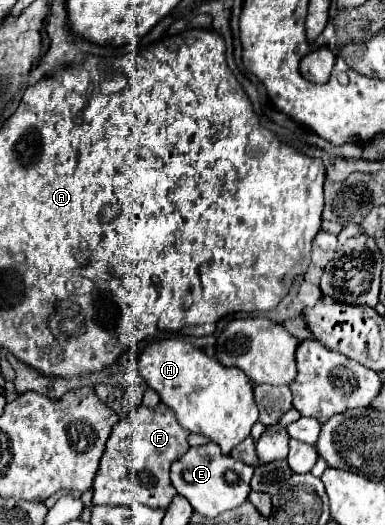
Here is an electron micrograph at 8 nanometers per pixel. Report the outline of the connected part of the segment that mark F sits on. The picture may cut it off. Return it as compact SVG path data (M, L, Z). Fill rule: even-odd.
M158 403L154 409L138 405L130 415L122 417L112 429L106 443L106 451L100 459L100 467L94 479L94 505L150 505L166 509L176 497L176 489L170 481L170 465L182 457L190 445L188 435L178 419L166 405Z

